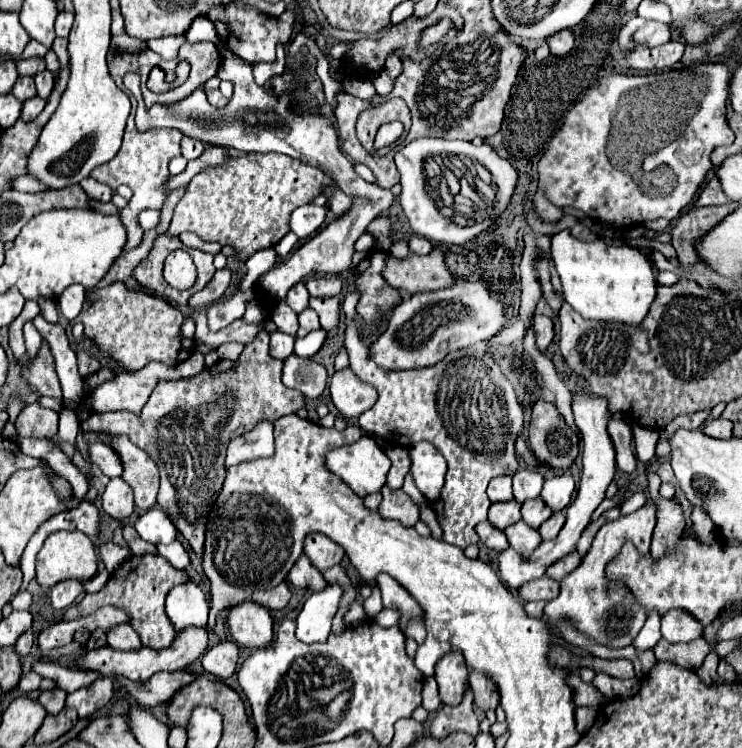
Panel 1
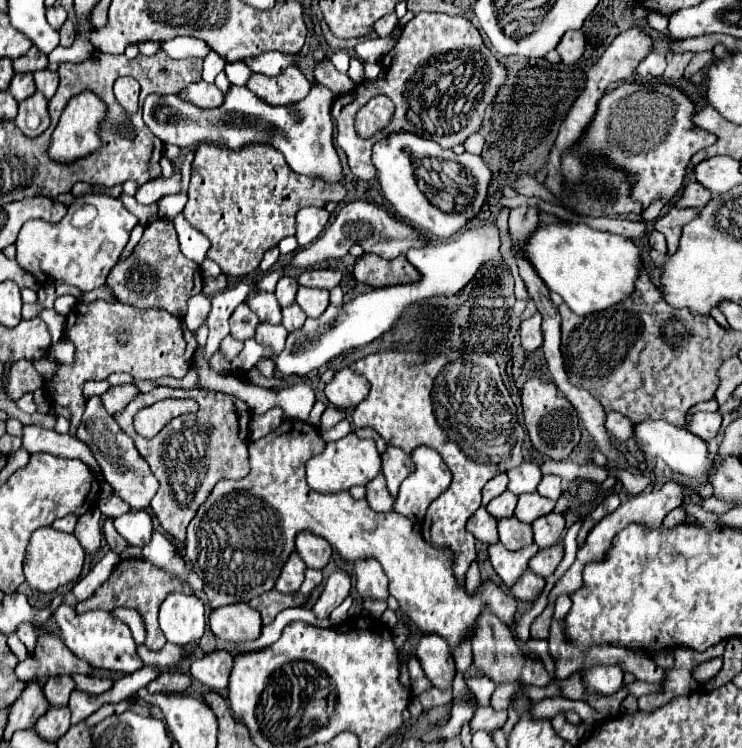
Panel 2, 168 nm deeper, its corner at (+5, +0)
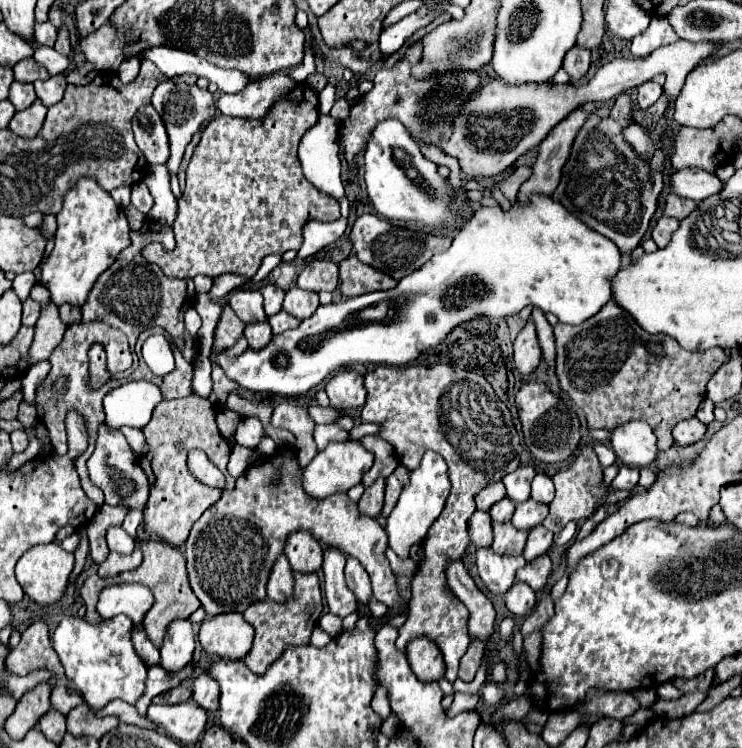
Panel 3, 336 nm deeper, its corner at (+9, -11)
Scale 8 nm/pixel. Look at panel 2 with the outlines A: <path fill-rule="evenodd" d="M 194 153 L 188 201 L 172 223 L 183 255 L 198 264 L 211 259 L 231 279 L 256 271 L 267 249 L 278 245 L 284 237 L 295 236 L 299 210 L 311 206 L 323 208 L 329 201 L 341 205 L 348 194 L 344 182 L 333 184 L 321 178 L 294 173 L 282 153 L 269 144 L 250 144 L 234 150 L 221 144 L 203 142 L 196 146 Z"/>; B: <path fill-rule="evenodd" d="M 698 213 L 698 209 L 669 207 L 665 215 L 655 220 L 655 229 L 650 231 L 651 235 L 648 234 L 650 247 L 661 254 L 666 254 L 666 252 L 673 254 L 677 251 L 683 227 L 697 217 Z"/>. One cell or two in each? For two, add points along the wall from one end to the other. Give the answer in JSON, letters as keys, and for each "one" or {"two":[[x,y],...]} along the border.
{"A":{"two":[[182,213],[183,217],[209,242],[205,253],[206,258]]},"B":{"two":[[654,230],[658,230],[664,236],[668,251]]}}

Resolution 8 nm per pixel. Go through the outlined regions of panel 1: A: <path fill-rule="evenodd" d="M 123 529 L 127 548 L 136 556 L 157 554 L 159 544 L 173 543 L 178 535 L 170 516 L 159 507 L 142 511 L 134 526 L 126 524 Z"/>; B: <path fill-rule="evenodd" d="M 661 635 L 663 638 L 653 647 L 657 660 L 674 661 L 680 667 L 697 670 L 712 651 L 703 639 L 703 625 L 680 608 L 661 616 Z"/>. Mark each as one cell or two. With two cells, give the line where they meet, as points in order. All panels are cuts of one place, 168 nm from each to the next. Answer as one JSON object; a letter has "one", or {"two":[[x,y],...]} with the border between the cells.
{"A":{"two":[[134,526],[135,531],[144,540],[156,546]]},"B":{"two":[[702,637],[699,636],[687,642],[670,642],[666,638],[662,638]]}}

